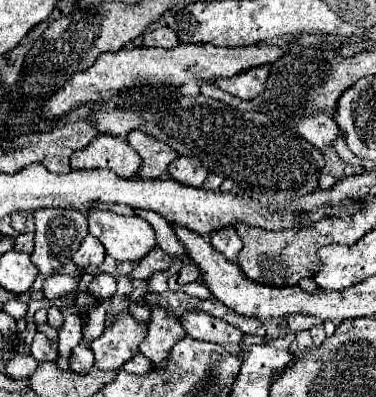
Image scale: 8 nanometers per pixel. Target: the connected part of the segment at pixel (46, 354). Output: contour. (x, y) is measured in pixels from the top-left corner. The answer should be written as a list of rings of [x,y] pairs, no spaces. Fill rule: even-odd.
[[[36,331],[36,335],[34,335],[30,353],[36,361],[56,361],[56,351],[50,347],[50,341],[40,331]]]

